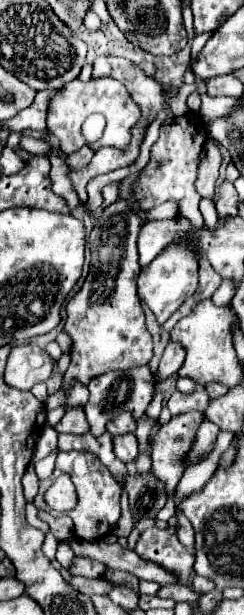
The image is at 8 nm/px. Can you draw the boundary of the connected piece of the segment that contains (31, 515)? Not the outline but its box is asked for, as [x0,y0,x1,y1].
[26,504,50,534]

